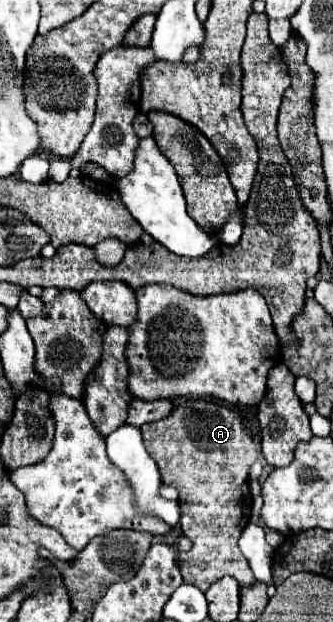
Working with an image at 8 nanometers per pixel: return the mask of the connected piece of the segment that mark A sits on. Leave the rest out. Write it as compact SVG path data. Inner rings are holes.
M189 398L185 404L179 404L173 408L173 412L151 424L141 426L143 442L151 458L157 462L163 484L175 486L179 490L179 508L181 508L181 530L183 536L187 536L193 546L189 552L181 552L179 555L179 570L183 576L183 582L199 586L203 592L217 582L223 576L233 576L241 586L251 586L255 582L255 576L249 568L249 562L241 554L237 540L241 536L241 530L249 524L251 518L251 492L249 492L249 468L259 458L259 450L247 430L243 428L241 416L223 404L219 404L213 398Z

